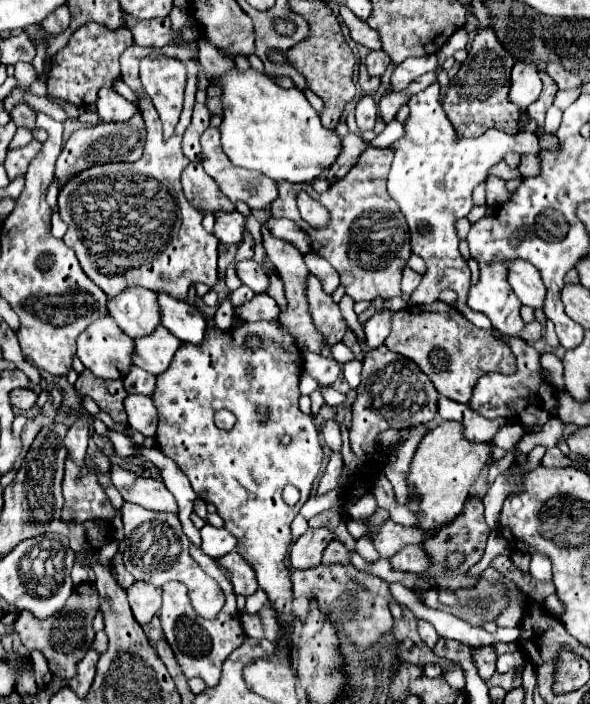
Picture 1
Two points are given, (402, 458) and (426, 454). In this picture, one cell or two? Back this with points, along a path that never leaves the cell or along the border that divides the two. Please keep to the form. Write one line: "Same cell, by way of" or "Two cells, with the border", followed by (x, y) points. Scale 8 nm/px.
Two cells, with the border (410, 498), (408, 474), (411, 470), (414, 454), (424, 436), (437, 426), (438, 420)

